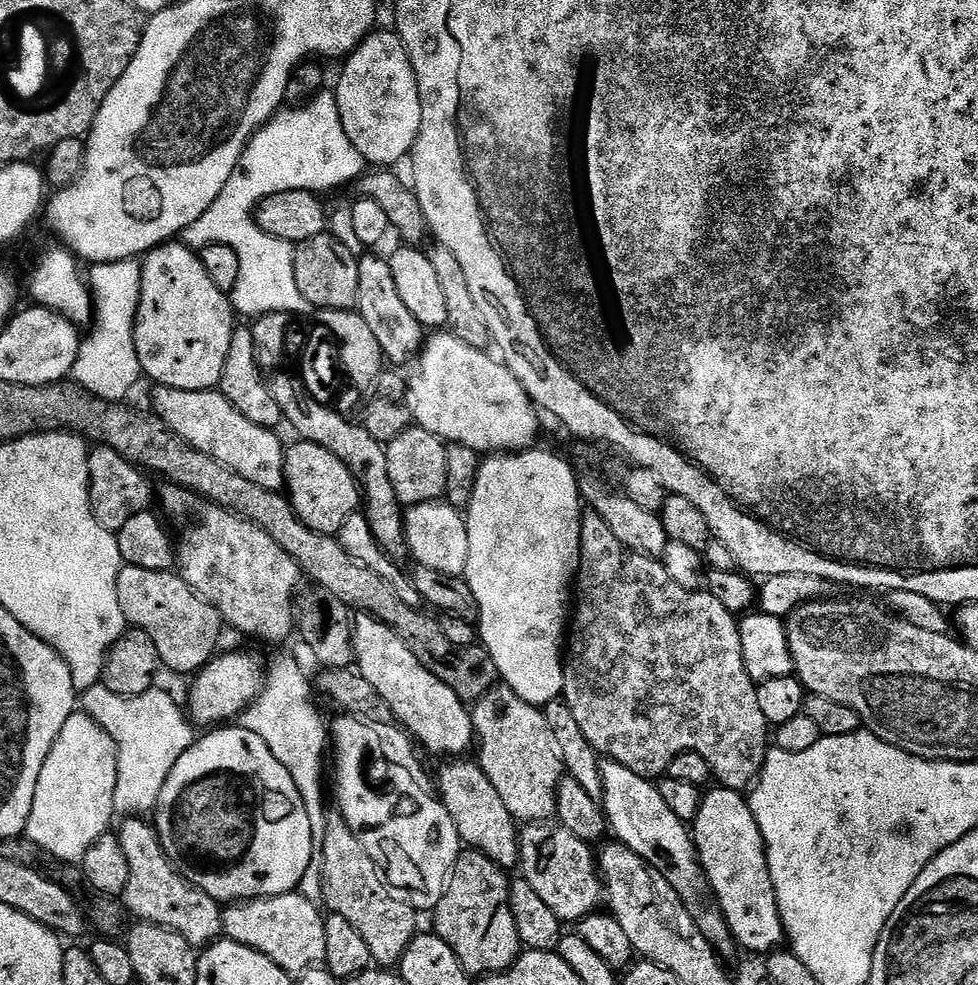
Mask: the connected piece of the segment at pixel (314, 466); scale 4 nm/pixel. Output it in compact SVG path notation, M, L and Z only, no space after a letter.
M305 440L288 444L284 454L284 488L286 497L297 518L307 528L321 532L323 536L336 536L342 530L342 522L350 518L362 504L359 483L348 467L330 450Z

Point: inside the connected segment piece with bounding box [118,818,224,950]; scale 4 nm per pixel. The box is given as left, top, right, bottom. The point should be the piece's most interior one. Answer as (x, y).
(155, 893)

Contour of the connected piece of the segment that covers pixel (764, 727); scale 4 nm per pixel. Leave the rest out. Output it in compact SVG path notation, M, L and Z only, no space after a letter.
M585 511L580 518L580 567L574 581L574 611L570 616L570 631L566 636L566 655L564 656L564 695L563 700L570 706L570 714L574 714L574 722L578 722L582 734L586 734L586 742L601 757L626 766L626 770L634 770L639 776L655 777L656 744L673 744L676 752L693 752L702 754L710 766L713 777L723 787L732 788L735 792L751 789L760 776L764 759L770 747L770 725L762 718L762 709L758 707L757 681L752 680L744 666L742 658L742 640L737 617L718 598L711 596L706 590L691 592L678 586L666 574L663 563L659 559L644 555L643 552L632 552L614 534L610 534L610 526L602 522L598 513Z

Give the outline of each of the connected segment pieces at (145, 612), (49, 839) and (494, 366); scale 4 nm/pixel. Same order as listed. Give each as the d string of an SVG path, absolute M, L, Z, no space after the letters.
M130 564L121 567L116 589L125 621L150 634L165 669L196 674L217 655L222 629L220 615L175 571L142 570Z
M83 710L72 713L62 726L62 734L54 742L42 774L38 774L38 790L34 790L34 806L30 810L26 839L42 846L54 861L65 860L79 865L99 836L105 835L114 821L114 786L118 778L116 747L106 730Z
M447 330L429 335L419 349L418 358L411 361L412 373L407 373L406 376L408 413L411 414L415 427L430 430L430 434L438 439L448 444L461 444L477 454L529 451L540 432L541 413L518 378L514 378L512 371L499 359L491 360L488 354L485 349L466 346L466 342Z

